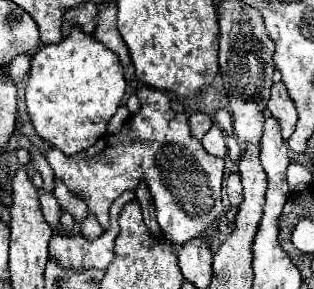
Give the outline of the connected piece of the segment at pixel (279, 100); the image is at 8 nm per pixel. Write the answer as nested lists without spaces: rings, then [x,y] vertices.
[[[277,82],[277,84],[271,86],[271,98],[267,102],[267,110],[271,112],[271,116],[275,120],[279,120],[281,136],[287,142],[289,136],[295,130],[295,124],[297,124],[297,110],[295,110],[295,106],[293,106],[283,82]]]

